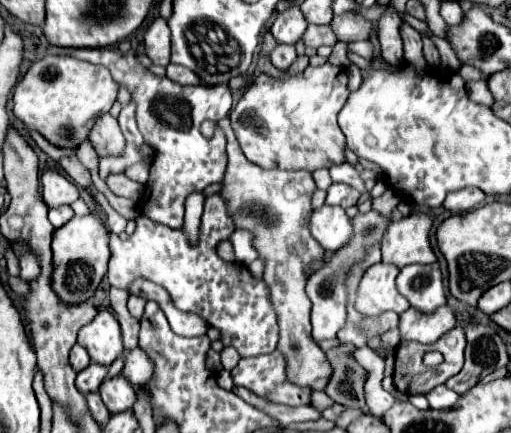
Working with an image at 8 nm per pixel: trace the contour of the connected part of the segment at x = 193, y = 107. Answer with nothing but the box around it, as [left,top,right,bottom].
[68,49,232,229]

